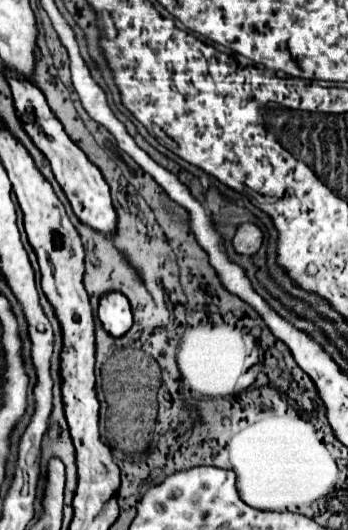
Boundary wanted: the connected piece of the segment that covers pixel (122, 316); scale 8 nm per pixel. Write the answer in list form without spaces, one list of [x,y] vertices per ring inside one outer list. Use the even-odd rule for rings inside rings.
[[[107,293],[105,297],[101,297],[99,319],[109,335],[123,337],[133,325],[133,313],[131,313],[129,299],[121,293]]]

